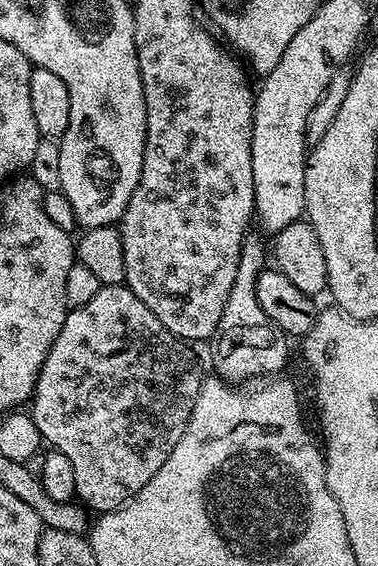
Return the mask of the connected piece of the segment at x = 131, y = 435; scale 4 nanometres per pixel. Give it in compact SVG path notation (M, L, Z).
M107 284L82 308L69 308L63 330L51 346L37 376L31 415L42 441L52 451L67 454L75 466L76 499L100 514L123 506L137 496L171 458L171 450L187 430L203 373L190 345L177 339L135 298L124 284Z

